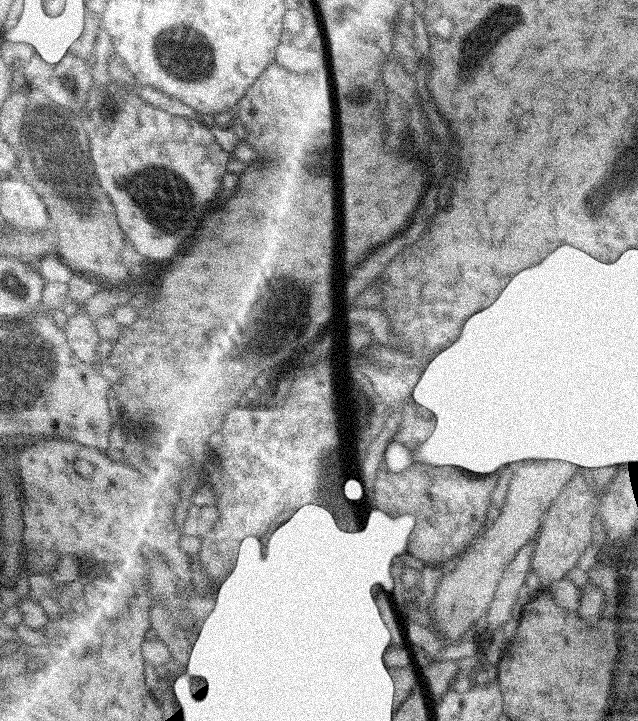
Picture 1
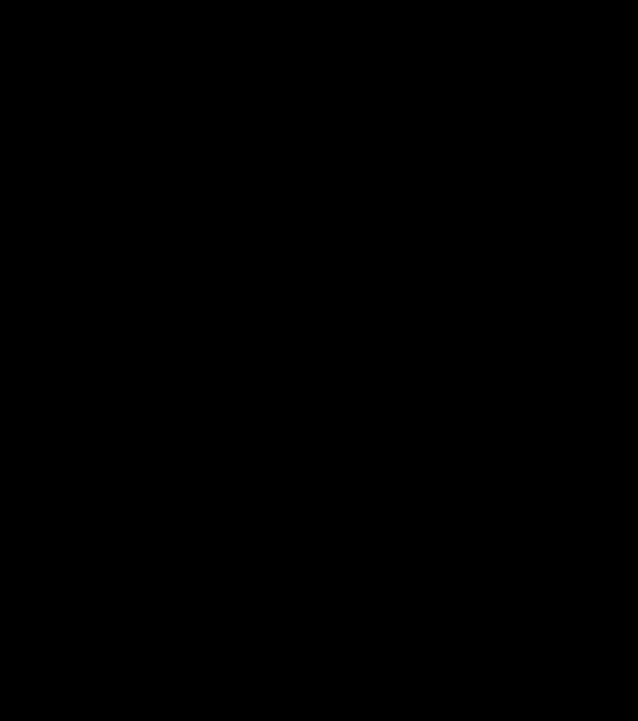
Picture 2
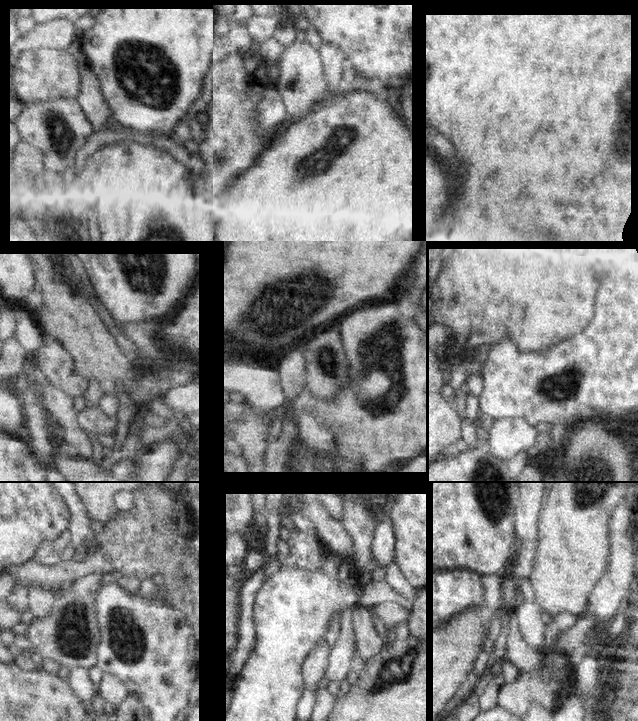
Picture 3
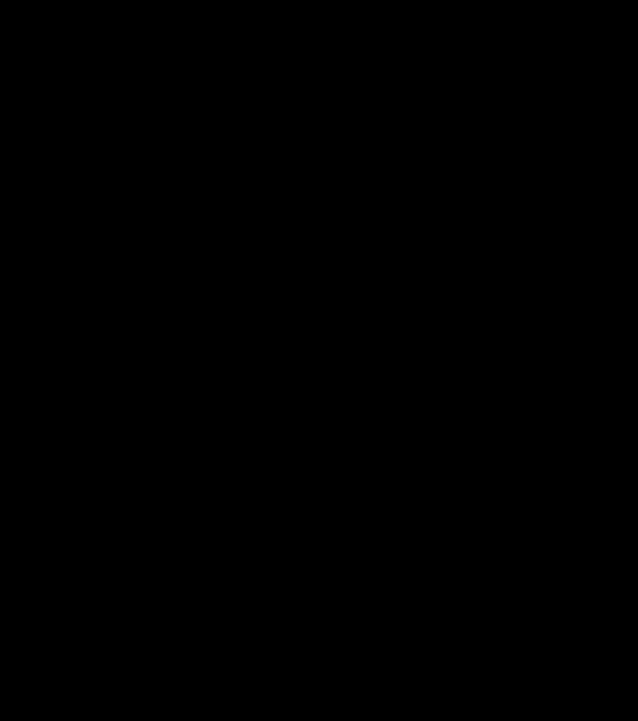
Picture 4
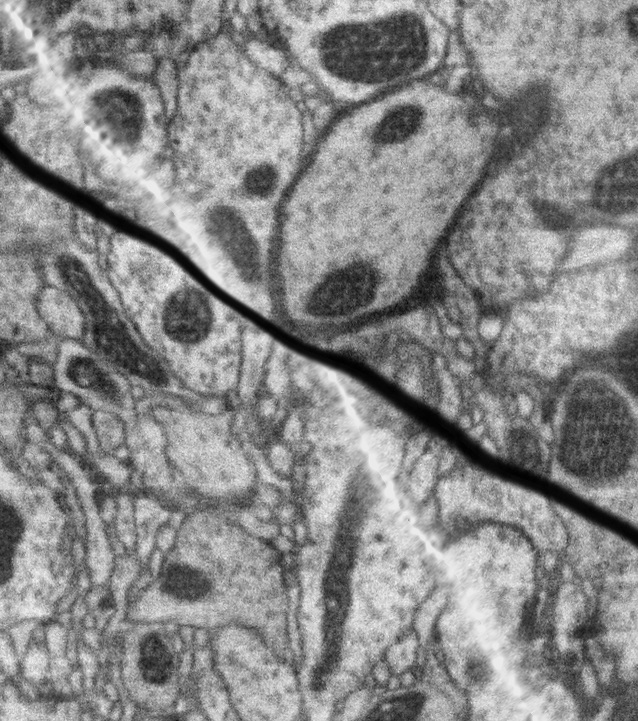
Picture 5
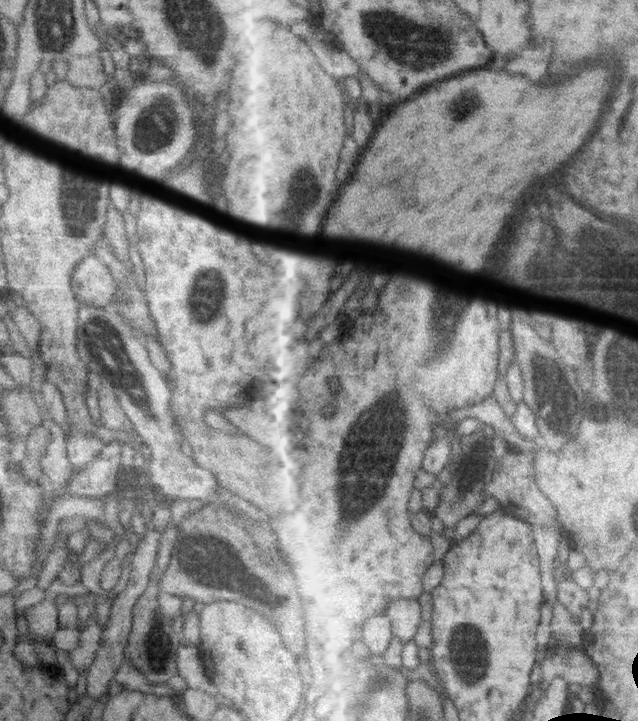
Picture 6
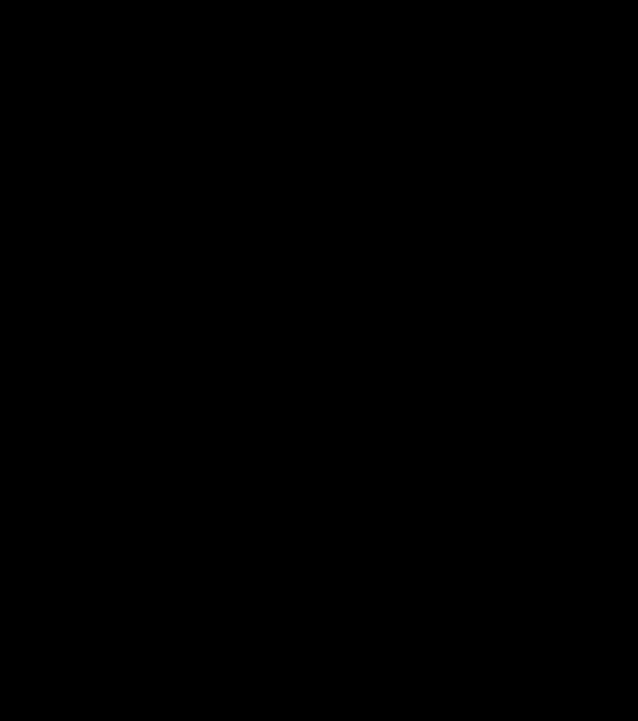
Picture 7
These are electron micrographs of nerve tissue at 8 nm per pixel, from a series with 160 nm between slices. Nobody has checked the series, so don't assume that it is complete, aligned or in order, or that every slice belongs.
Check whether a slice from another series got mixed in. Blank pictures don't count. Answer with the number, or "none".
none

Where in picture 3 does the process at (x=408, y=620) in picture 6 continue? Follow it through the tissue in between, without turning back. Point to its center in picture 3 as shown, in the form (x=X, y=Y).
(x=342, y=657)

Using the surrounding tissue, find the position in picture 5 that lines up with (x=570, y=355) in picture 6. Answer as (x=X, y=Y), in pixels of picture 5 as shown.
(x=523, y=395)

